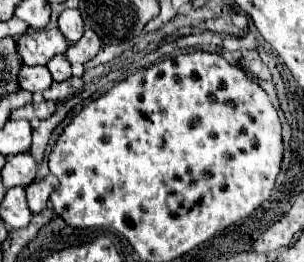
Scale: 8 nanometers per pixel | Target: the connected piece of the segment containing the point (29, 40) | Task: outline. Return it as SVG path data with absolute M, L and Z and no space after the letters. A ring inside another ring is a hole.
M45 28L45 30L27 32L17 42L17 50L27 66L47 64L53 56L65 54L69 46L71 44L59 32L59 28Z

